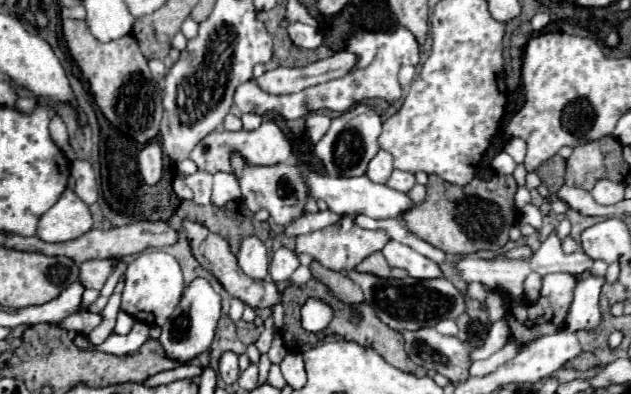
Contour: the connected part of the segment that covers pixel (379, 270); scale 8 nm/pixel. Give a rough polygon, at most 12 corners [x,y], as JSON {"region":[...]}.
{"region":[[382,252],[360,262],[358,272],[378,278],[404,278],[406,270],[390,268]]}

